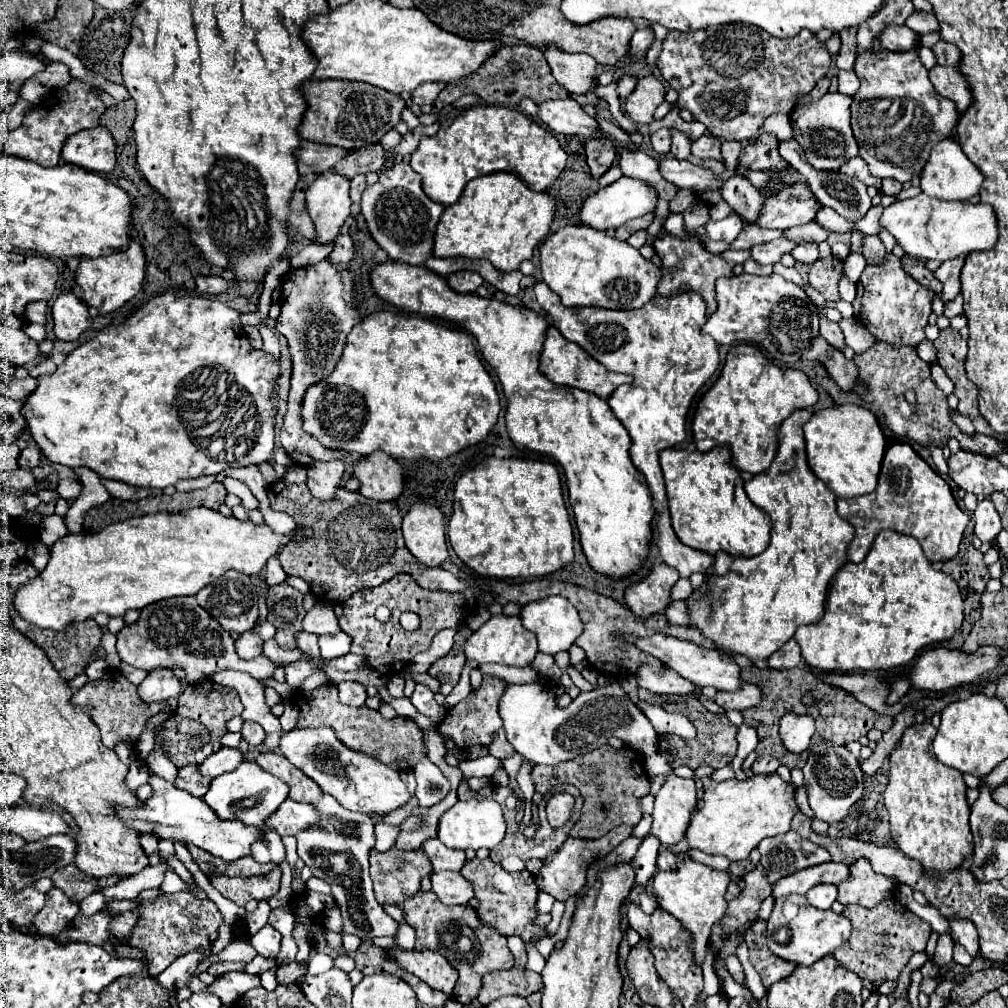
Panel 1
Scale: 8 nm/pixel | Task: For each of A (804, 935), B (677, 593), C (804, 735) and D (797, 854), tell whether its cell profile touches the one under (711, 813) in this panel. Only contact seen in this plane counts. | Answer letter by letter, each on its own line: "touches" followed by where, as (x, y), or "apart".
A: apart
B: apart
C: apart
D: touches (773, 836)

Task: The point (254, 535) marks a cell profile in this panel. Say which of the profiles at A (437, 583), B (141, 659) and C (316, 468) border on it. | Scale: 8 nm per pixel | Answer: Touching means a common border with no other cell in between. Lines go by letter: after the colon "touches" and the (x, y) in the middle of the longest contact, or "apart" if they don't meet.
A: touches (300, 538)
B: touches (167, 598)
C: apart

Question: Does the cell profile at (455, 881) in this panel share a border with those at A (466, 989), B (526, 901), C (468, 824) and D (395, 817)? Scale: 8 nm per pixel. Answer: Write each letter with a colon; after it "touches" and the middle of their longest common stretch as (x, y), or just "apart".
A: touches (445, 903)
B: touches (470, 883)
C: apart
D: apart

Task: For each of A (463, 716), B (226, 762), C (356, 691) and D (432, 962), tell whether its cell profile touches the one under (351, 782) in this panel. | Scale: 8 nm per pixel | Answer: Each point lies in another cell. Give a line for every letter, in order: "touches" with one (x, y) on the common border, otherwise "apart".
A: apart
B: apart
C: apart
D: apart

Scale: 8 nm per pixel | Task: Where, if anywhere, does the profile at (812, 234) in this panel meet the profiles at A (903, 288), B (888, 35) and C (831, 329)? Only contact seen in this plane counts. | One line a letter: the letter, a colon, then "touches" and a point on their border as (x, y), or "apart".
A: apart
B: apart
C: apart

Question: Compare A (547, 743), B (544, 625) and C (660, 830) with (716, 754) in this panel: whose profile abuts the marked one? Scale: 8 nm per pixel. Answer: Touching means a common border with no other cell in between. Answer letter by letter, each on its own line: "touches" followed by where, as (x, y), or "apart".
A: touches (656, 744)
B: apart
C: touches (667, 760)

